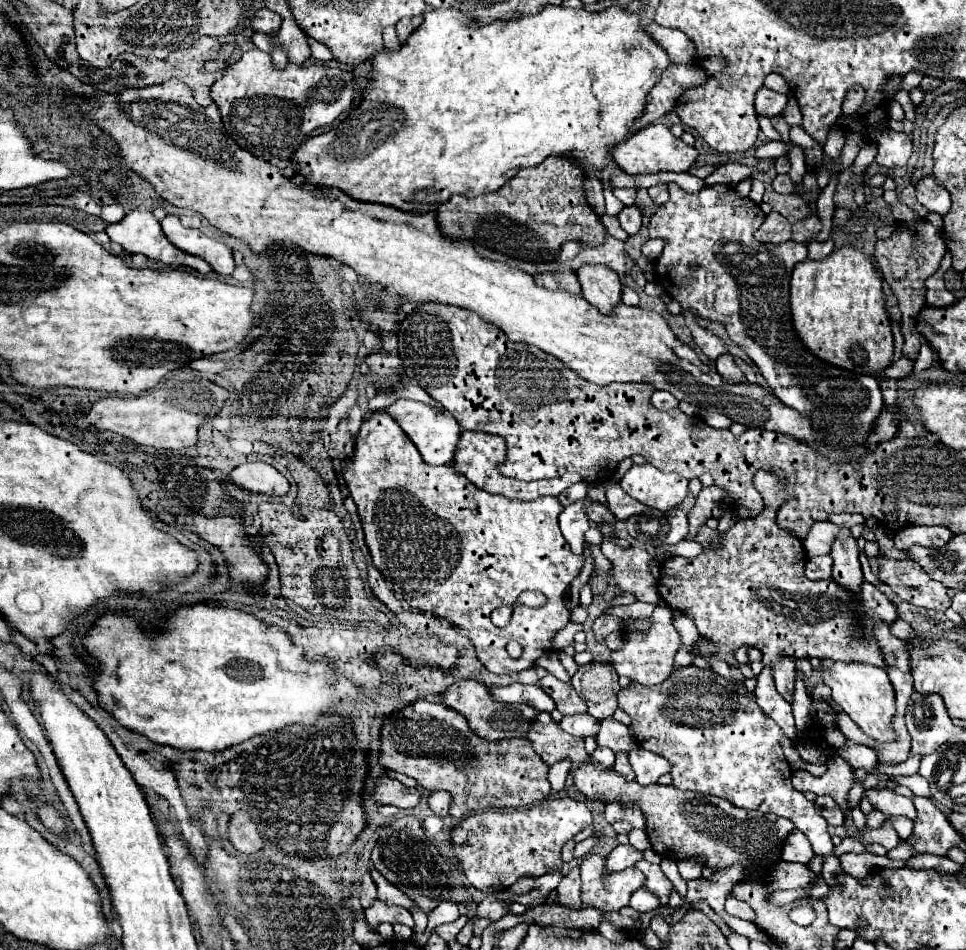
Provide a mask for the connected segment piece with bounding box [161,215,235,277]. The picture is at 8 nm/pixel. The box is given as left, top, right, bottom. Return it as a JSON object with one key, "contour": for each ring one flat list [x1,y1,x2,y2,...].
{"contour":[[167,215,161,221,161,227,163,227,163,233,181,251,205,259,213,267,213,271,217,271,219,275,227,277,233,273,233,269,235,269,233,253,229,251,229,247,225,243,219,243,219,241,207,237,199,229,183,227,179,217,175,217,175,215]]}

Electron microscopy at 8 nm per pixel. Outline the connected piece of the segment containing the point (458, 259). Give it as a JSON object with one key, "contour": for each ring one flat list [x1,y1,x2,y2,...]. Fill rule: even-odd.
{"contour":[[171,79,167,83,151,85,145,89,127,89,119,95,101,93,101,97,93,101,77,99,77,103,87,119,93,119,103,131,115,137,127,167,147,179,163,199,167,199,175,207,197,211,213,227,243,239,257,253,267,249,273,241,289,241,313,255,333,257,355,269,359,275,367,277,371,283,387,287,395,295,409,301,437,301,473,311,485,323,499,327,507,335,507,339,533,345,557,357,571,371,595,385,609,385,615,381,651,383,657,389,669,391,679,401,693,403,705,411,721,413,735,423,785,433,803,441,815,441,811,423,807,423,803,415,795,415,795,411,783,407,779,399,775,399,759,385,735,385,723,381,715,369,701,363,691,347,675,339,675,333,659,313,617,303,611,315,603,315,597,307,583,299,583,295,573,295,565,289,549,291,537,285,529,273,481,257,469,239,449,239,441,233,433,211,423,215,407,213,381,203,357,201,337,187,307,183,301,175,287,177,279,171,279,167,241,149,223,127,217,105,201,107,191,95,191,89,179,79]]}

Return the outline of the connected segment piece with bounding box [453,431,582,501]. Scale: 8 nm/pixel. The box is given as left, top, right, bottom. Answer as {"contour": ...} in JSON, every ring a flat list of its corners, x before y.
{"contour":[[463,431,461,441,459,441,459,451,455,453,453,465,455,469,459,469,459,473,463,473,471,483,475,483,479,489,485,489,489,493,501,493,509,499,519,499,519,501,533,501,541,495,559,495,563,493,569,485,573,485,582,481,582,477,578,473,565,473,563,476,553,479,541,479,541,481,519,481,519,479,511,479,505,477,499,467,505,461,505,441,497,435,491,433,483,433,483,431]]}

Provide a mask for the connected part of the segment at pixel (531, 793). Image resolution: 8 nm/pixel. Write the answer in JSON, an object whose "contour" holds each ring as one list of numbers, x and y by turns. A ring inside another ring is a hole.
{"contour":[[419,699,413,705,395,711,389,719,385,719,381,727,381,757,379,763,391,771,413,777,423,789,439,791,445,789,451,793,451,815,461,821,469,811,493,809,493,807,527,807,535,801,543,801,551,795,551,783,547,779,549,765,539,759,533,751,533,745,527,739,501,739,487,741,479,737,467,723,463,715,453,711,451,707,439,701]]}

